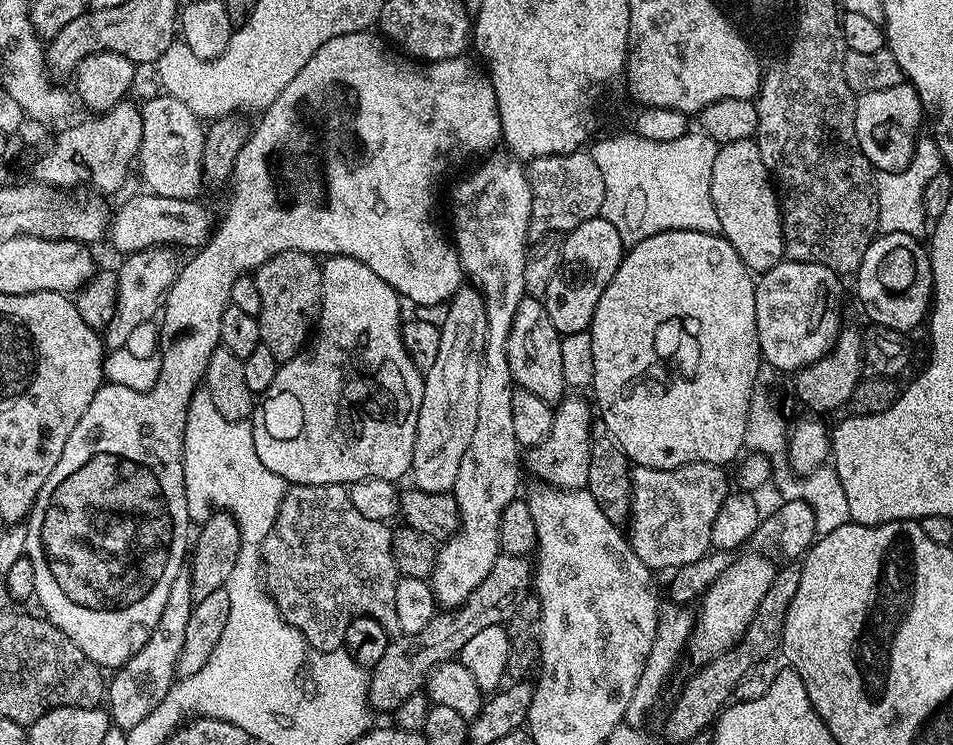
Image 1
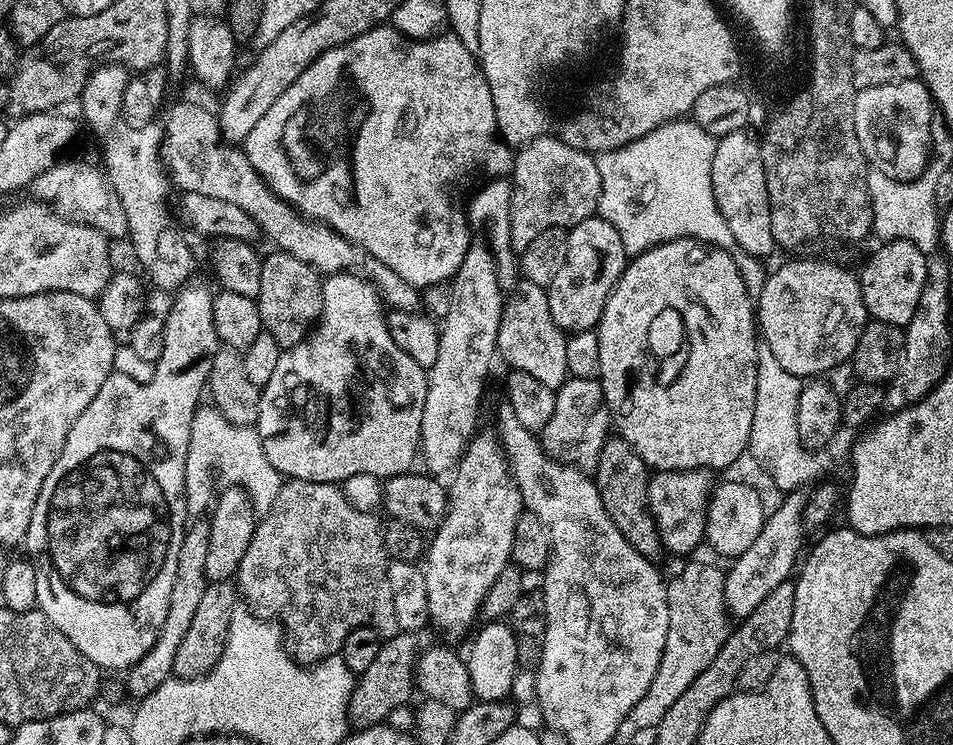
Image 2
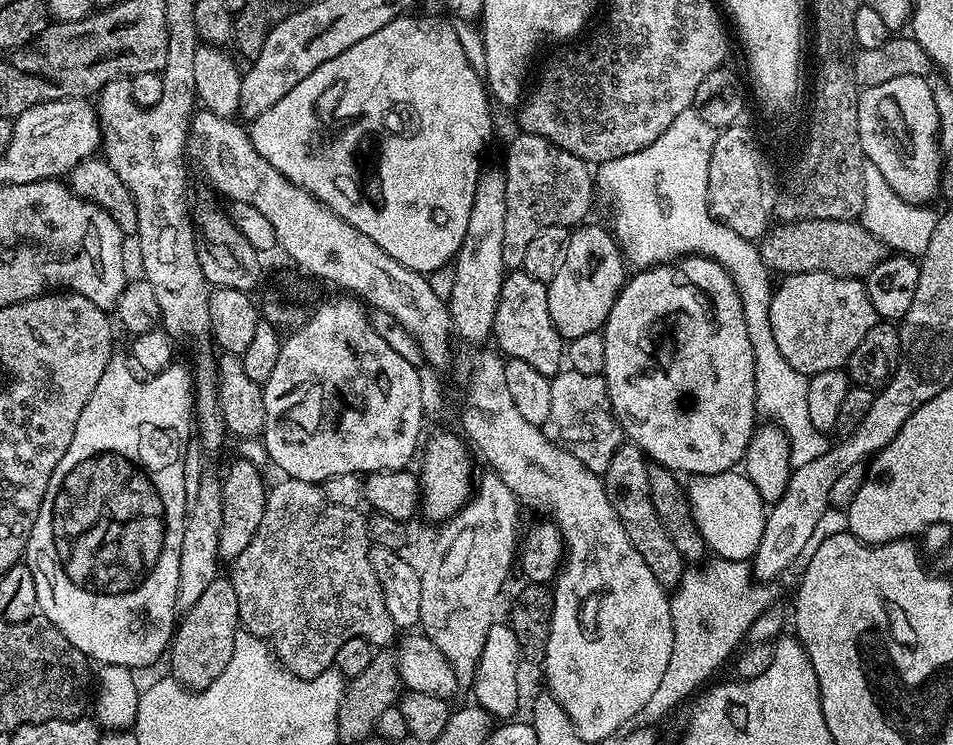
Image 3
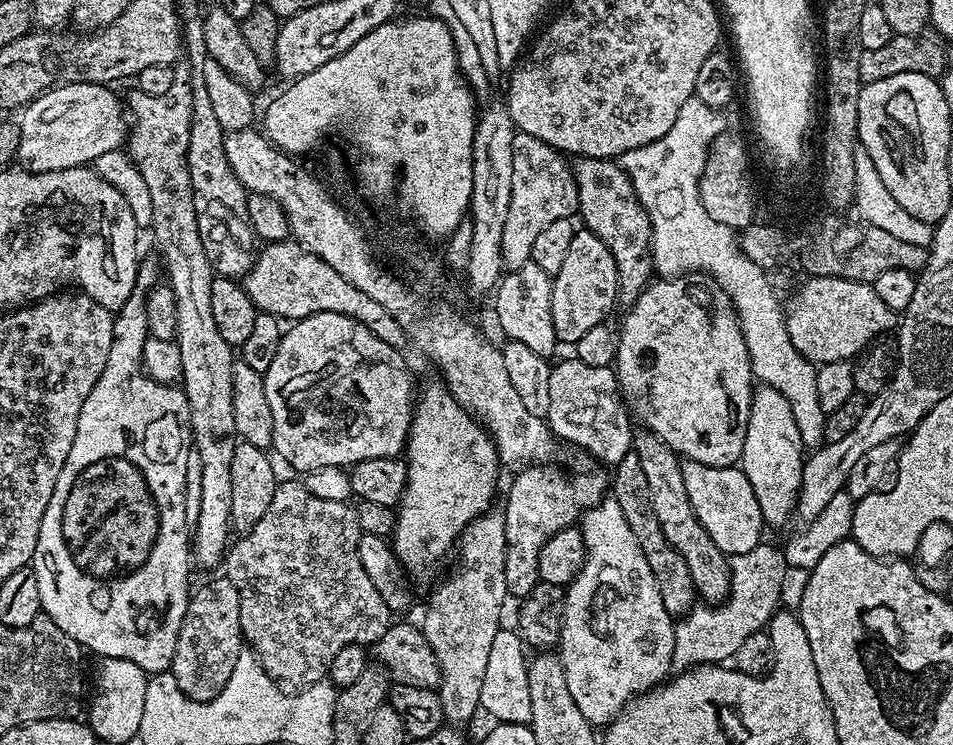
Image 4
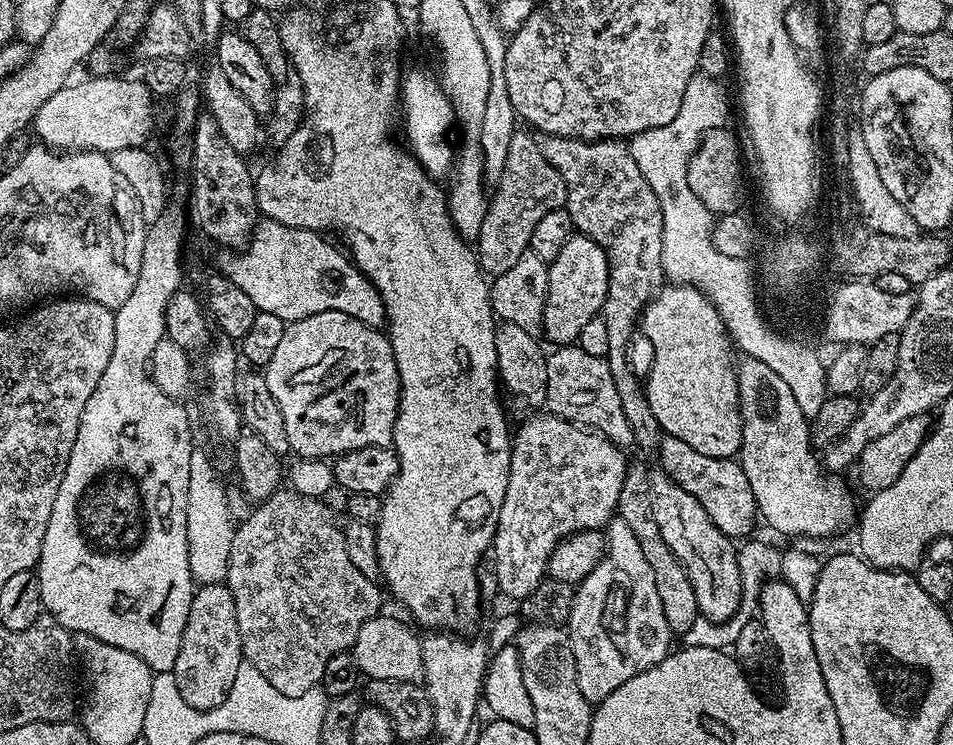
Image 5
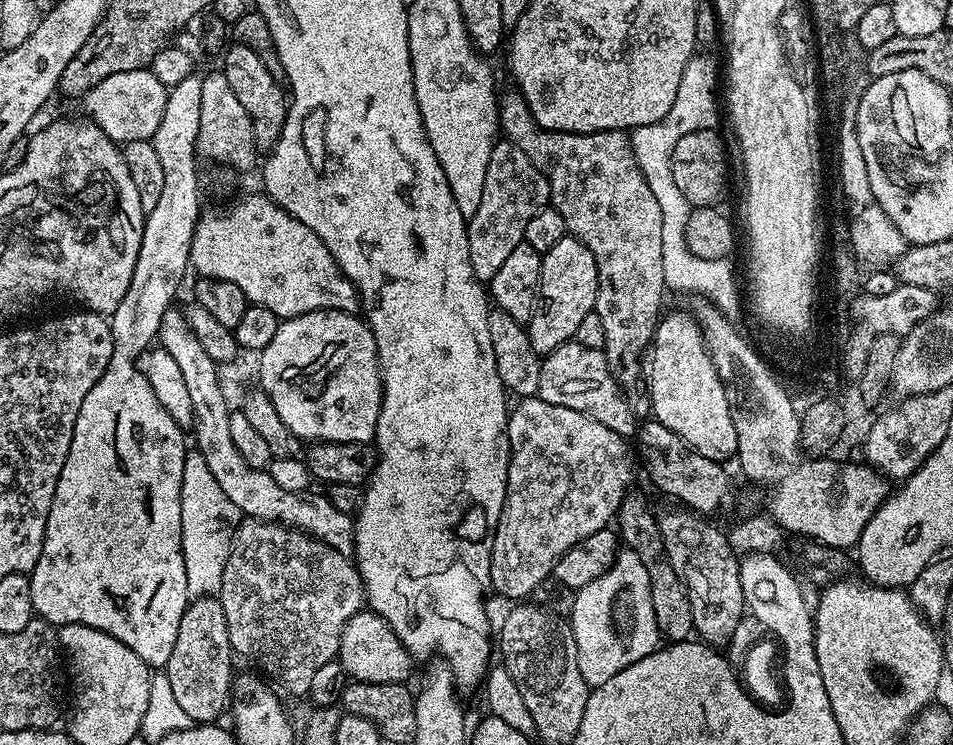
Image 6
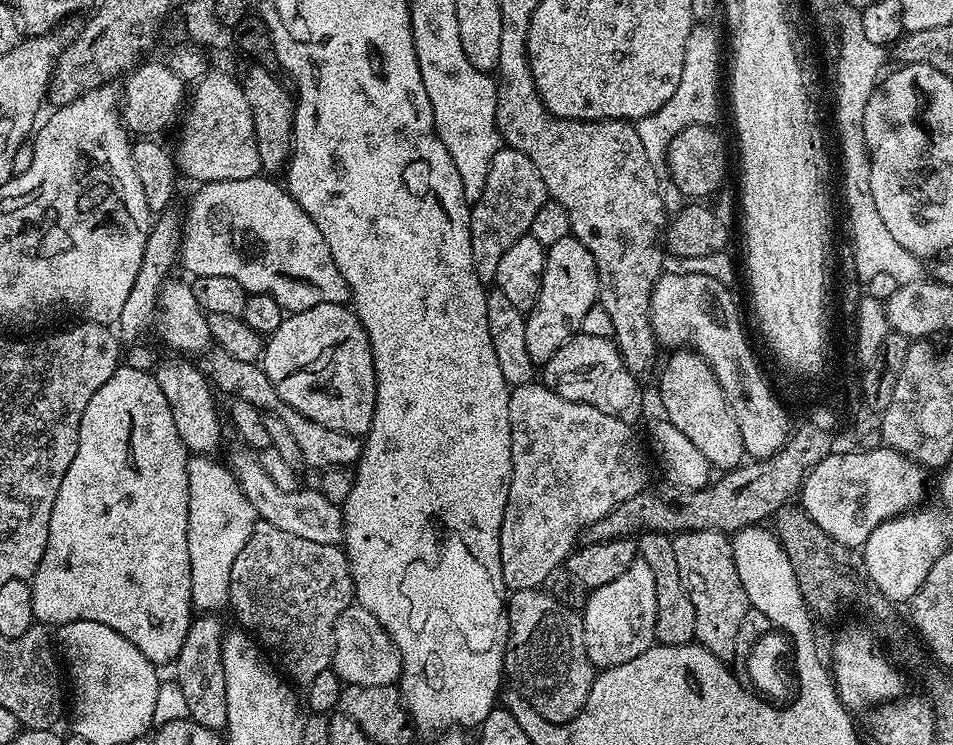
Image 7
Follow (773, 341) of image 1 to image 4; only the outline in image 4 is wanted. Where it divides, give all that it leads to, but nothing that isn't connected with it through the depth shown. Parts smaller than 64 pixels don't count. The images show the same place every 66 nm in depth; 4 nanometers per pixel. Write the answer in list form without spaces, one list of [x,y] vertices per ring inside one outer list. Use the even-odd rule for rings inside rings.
[[[816,276],[805,279],[804,284],[785,303],[785,324],[791,344],[795,346],[801,357],[821,366],[823,364],[849,361],[858,356],[876,339],[890,329],[897,327],[897,313],[886,306],[886,302],[878,297],[871,284],[858,283],[848,279],[838,279],[833,276]]]

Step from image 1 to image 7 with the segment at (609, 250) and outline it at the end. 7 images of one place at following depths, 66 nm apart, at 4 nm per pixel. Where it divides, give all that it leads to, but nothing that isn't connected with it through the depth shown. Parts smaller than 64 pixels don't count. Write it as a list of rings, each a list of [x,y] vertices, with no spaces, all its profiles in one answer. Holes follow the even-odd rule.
[[[569,234],[562,238],[562,242],[554,242],[554,246],[546,249],[538,302],[534,302],[524,317],[526,351],[533,365],[544,365],[566,341],[580,332],[580,323],[582,318],[586,318],[586,310],[598,303],[599,290],[594,258],[575,236]]]

